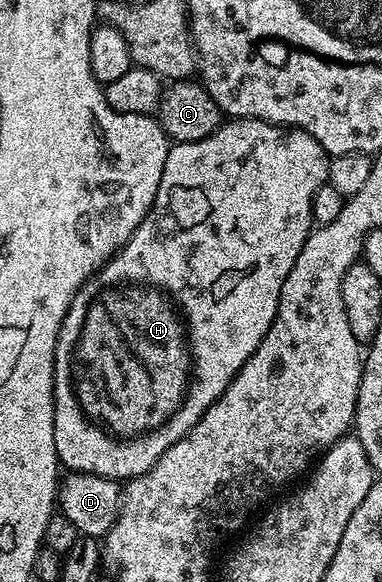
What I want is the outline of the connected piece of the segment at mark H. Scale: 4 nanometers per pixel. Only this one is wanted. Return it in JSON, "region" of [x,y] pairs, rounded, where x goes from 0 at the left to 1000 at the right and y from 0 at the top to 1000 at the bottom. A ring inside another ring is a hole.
{"region":[[[594,204],[537,239],[471,242],[440,254],[432,294],[395,359],[369,376],[359,397],[312,423],[312,433],[207,495],[149,576],[144,766],[168,808],[188,813],[249,808],[249,799],[228,799],[228,792],[238,792],[238,765],[259,771],[270,751],[238,751],[238,744],[259,744],[259,730],[228,730],[228,723],[270,723],[280,710],[301,710],[322,723],[343,716],[332,689],[301,689],[301,696],[259,689],[259,682],[301,682],[291,662],[312,668],[312,682],[343,682],[322,668],[353,668],[353,703],[374,703],[374,792],[353,806],[387,813],[406,790],[526,722],[704,569],[730,533],[736,493],[819,392],[825,330],[853,316],[840,246],[798,225],[707,215],[683,204]],[[364,668],[385,668],[374,696],[364,696]],[[395,668],[406,668],[406,723],[395,723],[406,737],[385,737]],[[186,730],[196,730],[196,744],[175,744]],[[385,744],[406,744],[395,778],[385,778],[385,758],[395,758]],[[186,771],[207,771],[217,799],[196,799]]]}

